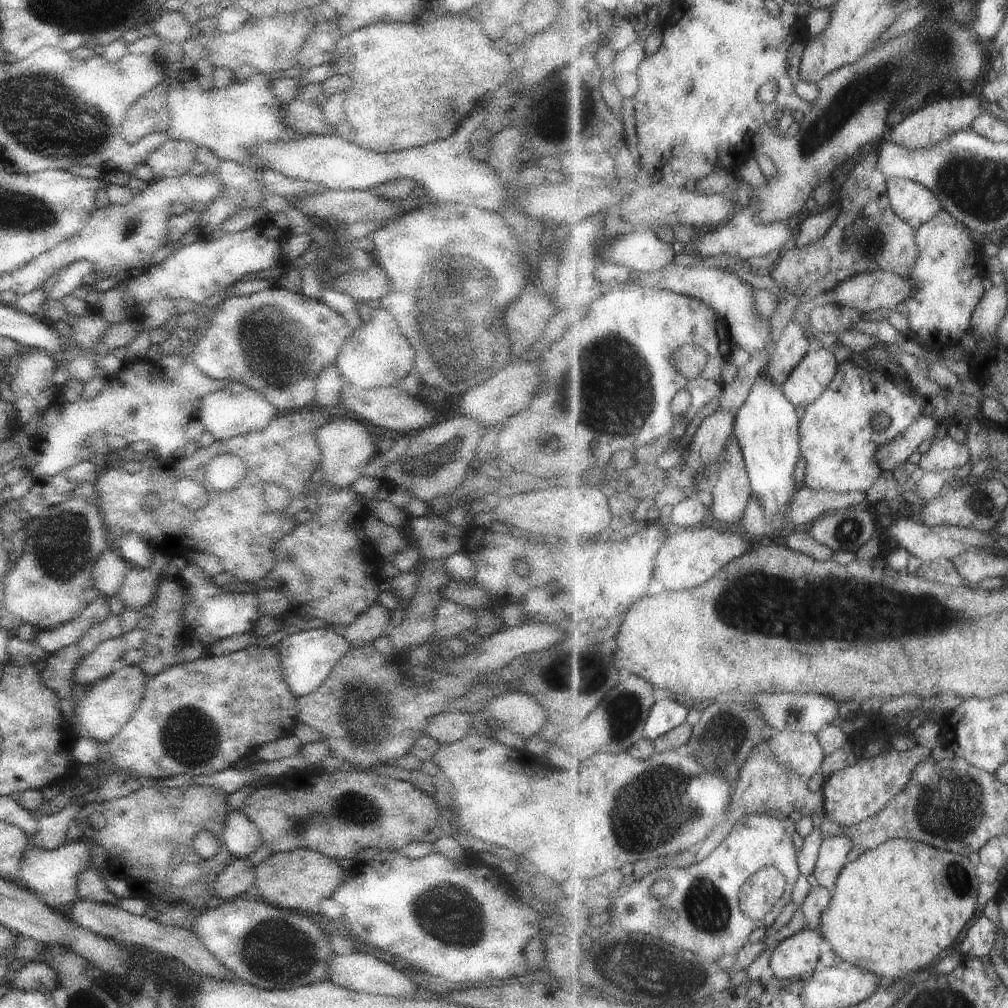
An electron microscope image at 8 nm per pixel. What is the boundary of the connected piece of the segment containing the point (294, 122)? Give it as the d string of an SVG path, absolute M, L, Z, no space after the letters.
M298 96L282 106L282 122L295 132L332 135L335 128L328 127L322 112L314 102L302 101Z

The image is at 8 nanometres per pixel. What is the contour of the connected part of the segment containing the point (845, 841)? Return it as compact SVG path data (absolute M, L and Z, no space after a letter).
M847 834L833 835L824 840L814 868L814 876L819 885L828 889L835 888L841 871L849 863L847 858L853 846L855 846L854 840Z

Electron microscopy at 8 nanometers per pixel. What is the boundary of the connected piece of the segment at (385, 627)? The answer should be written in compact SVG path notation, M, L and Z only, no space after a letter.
M375 602L368 606L344 630L347 644L350 647L360 647L372 643L375 638L386 635L390 629L391 614L385 605Z

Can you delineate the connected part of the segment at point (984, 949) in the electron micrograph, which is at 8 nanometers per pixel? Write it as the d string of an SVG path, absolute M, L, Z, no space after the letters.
M980 915L961 938L959 952L971 958L989 956L997 942L998 926L999 924L995 924L987 916Z

